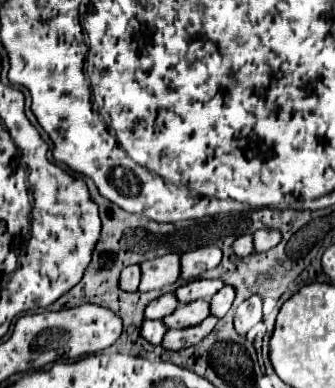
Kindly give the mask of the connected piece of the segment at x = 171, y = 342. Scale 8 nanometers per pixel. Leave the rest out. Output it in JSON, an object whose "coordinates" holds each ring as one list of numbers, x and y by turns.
{"coordinates":[[206,317,202,323,194,325,194,327,186,327,186,329,168,329,166,337,162,339,162,347,170,349,170,351,178,351,184,347,192,347,198,341,202,341,202,337,206,337,210,333,210,329,214,329,214,325,218,323,216,317]]}

